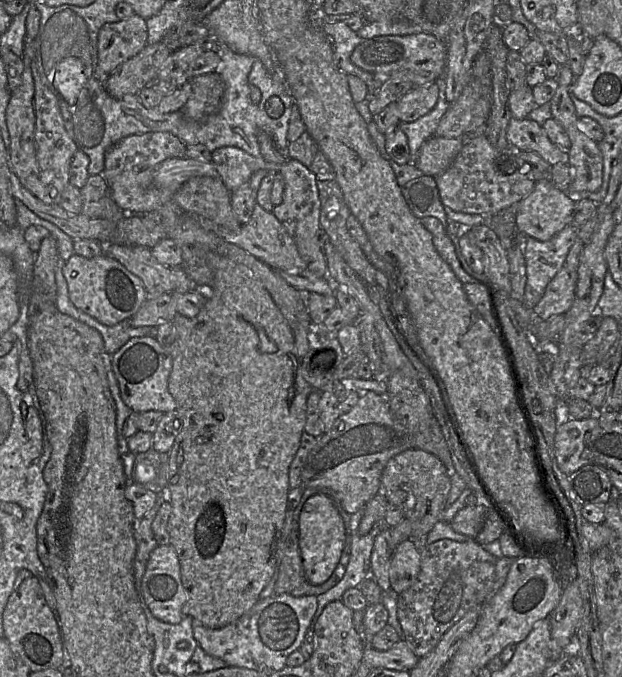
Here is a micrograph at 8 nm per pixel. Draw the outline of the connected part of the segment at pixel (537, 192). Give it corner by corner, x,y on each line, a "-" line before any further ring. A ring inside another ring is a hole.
537,181
533,190
516,204
516,226
521,235
545,242
570,223
575,197
551,181

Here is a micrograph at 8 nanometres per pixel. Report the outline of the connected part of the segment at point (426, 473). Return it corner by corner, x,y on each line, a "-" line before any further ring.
418,448
407,449
393,456
381,477
382,491
389,503
399,507
411,523
409,539
422,552
433,526
442,519
450,491
450,477
444,464
432,453

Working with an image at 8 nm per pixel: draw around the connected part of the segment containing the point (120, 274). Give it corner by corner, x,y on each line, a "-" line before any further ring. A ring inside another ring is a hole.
104,253
93,258
73,254
63,267
63,274
74,306
107,326
129,320
147,300
141,279

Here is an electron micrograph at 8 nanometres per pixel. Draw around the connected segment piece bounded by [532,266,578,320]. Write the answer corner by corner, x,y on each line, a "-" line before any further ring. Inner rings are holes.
563,266
547,285
540,301
532,308
538,320
546,320
551,316
565,314
572,306
578,274

